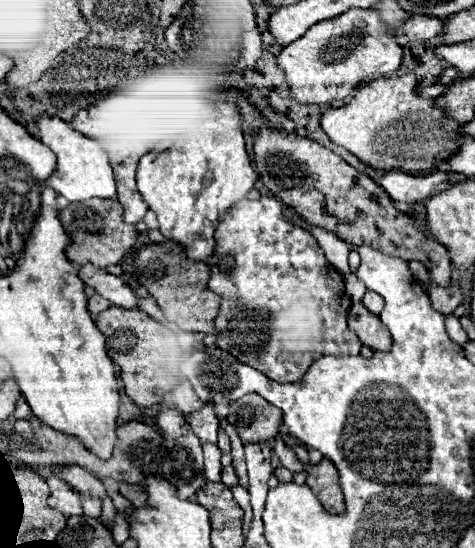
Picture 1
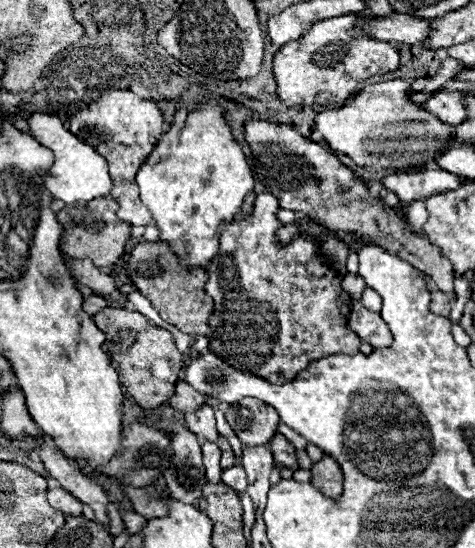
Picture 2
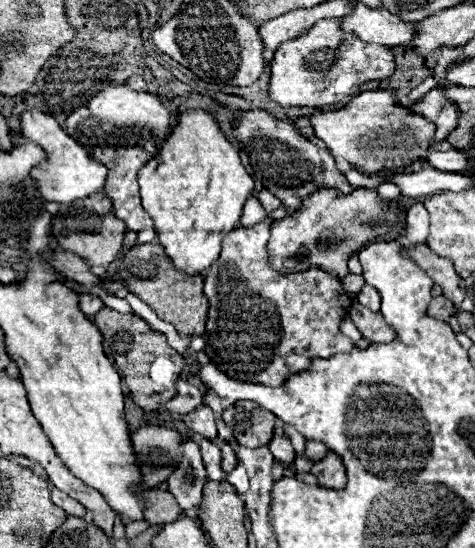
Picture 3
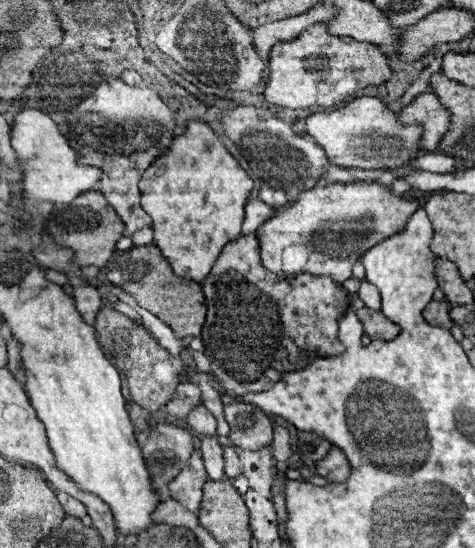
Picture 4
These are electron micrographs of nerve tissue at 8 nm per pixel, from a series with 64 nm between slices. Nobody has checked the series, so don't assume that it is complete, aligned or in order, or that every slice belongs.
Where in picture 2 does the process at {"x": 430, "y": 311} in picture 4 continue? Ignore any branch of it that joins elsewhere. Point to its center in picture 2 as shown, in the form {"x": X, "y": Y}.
{"x": 442, "y": 304}

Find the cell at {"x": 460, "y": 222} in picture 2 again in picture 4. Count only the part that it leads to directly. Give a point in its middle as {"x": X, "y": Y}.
{"x": 465, "y": 231}

